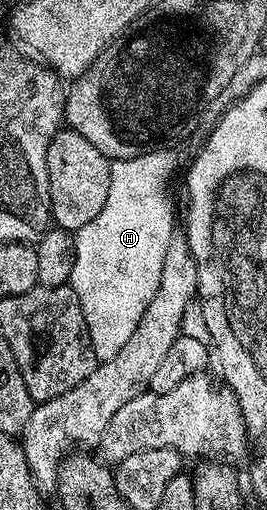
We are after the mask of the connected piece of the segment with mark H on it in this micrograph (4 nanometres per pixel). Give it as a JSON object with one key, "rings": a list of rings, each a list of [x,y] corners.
{"rings":[[[175,149],[155,150],[133,158],[118,158],[110,168],[110,192],[106,192],[106,204],[102,212],[90,224],[75,231],[77,254],[70,285],[82,304],[84,319],[90,332],[90,344],[100,362],[109,362],[126,345],[126,340],[134,336],[138,320],[154,300],[162,280],[162,264],[166,261],[166,248],[170,248],[172,231],[172,210],[166,192],[168,180],[176,170]]]}

